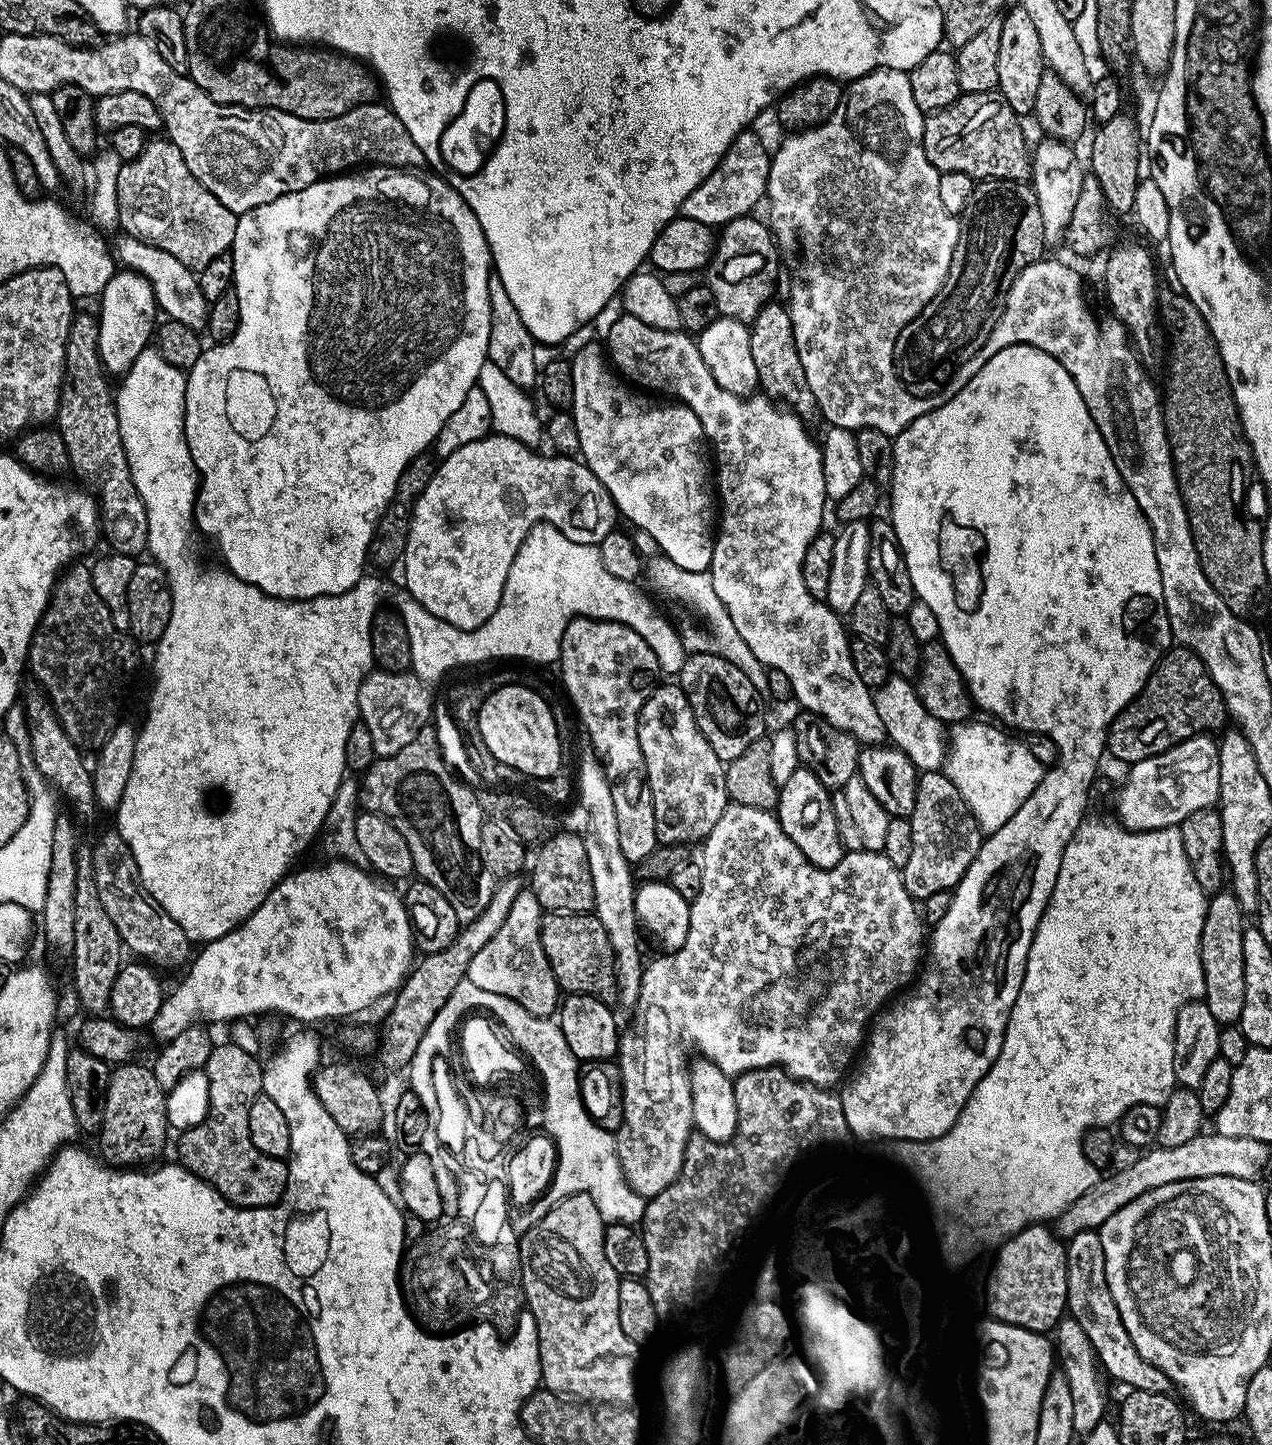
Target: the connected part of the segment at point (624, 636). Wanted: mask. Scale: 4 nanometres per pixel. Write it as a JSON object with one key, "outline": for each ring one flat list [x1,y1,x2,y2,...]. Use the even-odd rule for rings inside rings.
{"outline":[[578,616,564,631,559,668,564,688,588,731,591,751,608,779,614,798,614,814,618,814,618,846,622,846,622,854,630,862,646,858,646,854,658,846,658,841,652,795,646,783,646,762,638,742,638,722,648,693,657,683,656,676,661,675,658,658,654,650,646,646,642,634,630,626,613,620]]}

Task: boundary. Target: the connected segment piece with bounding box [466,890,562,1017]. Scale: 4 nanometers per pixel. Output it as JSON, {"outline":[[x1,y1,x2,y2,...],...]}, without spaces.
{"outline":[[521,890,498,934,474,954,466,979,474,982,474,986,482,986,484,992,502,994,505,1000,518,1002,518,1006,530,1010,530,1014,551,1017,557,1011,556,995,561,995,562,989,550,970,546,950,542,950,541,923,542,909,538,898,530,890]]}

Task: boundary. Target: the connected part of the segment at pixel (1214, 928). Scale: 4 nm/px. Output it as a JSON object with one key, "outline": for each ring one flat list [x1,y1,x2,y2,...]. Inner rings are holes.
{"outline":[[1221,890,1209,899,1206,922,1202,926,1202,968,1204,970,1205,1004,1210,1006,1210,1014,1222,1026,1232,1026,1237,1023,1242,1014,1242,1006,1246,1002,1246,966,1242,962,1242,938,1246,927,1246,916,1242,906,1238,906,1238,898,1231,890]]}

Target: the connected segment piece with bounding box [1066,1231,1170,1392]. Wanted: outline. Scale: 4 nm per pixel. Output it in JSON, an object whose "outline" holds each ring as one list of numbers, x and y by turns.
{"outline":[[1099,1231,1083,1232,1071,1237,1066,1244,1068,1250,1068,1306,1071,1315,1084,1325,1096,1354,1100,1358,1103,1371,1109,1377,1129,1384,1129,1389,1137,1392,1162,1392,1169,1387,1168,1375,1158,1370,1142,1358,1132,1344,1126,1326,1122,1326,1122,1314,1110,1294,1106,1282,1106,1254,1102,1250,1102,1238]]}

